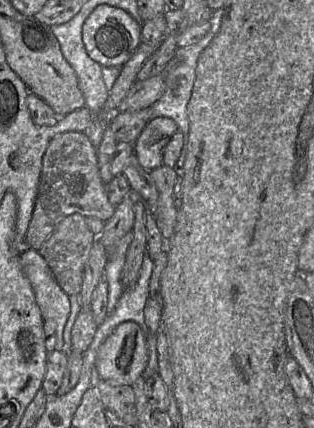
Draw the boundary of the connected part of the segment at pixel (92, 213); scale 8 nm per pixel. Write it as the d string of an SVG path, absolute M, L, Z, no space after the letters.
M65 132L52 138L42 160L38 194L25 235L25 249L38 251L58 223L72 214L107 221L115 206L109 202L105 186L99 175L96 148L85 133Z

